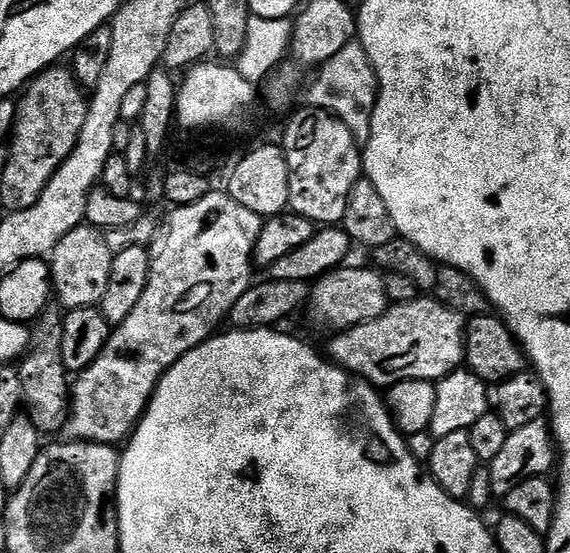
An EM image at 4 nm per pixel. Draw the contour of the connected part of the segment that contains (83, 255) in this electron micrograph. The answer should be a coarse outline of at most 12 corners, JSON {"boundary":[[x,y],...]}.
{"boundary":[[97,226],[72,228],[48,256],[67,311],[98,306],[115,251]]}

